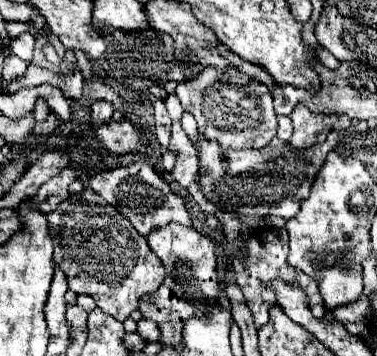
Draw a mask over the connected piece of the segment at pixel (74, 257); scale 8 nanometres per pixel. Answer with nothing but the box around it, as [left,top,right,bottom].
[47,188,165,322]

